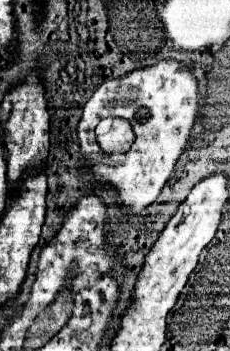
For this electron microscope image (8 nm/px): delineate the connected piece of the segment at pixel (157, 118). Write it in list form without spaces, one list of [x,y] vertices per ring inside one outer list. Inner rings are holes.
[[[163,58],[151,66],[105,80],[87,100],[81,122],[77,126],[85,166],[105,164],[107,168],[111,168],[105,182],[111,182],[121,192],[119,204],[127,206],[129,214],[139,214],[161,194],[161,188],[169,180],[175,162],[189,144],[197,114],[199,82],[195,74],[175,58]],[[105,116],[119,116],[131,122],[135,140],[127,152],[107,154],[99,148],[95,140],[95,128]]]

